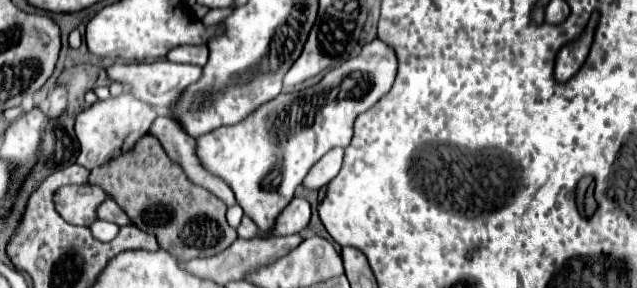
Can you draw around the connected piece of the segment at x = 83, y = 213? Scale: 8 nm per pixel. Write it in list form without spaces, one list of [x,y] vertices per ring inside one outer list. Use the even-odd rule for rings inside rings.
[[[65,185],[55,191],[55,209],[71,225],[89,225],[97,219],[95,209],[107,195],[95,185]]]

